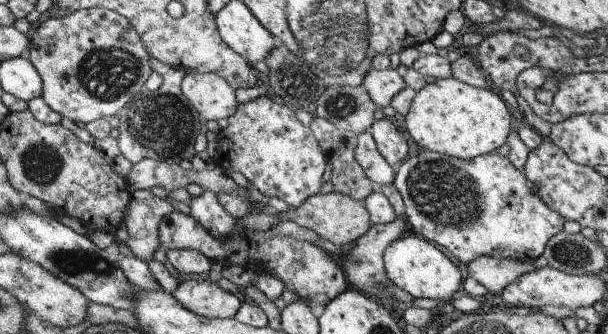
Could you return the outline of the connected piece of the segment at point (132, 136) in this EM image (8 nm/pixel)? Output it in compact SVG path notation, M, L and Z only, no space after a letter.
M152 58L150 68L162 76L164 83L154 92L144 88L129 101L126 126L120 126L120 129L118 126L120 152L132 164L145 159L160 160L172 165L183 160L192 160L197 154L195 144L201 134L202 125L198 112L181 92L185 70L167 66L156 58Z

